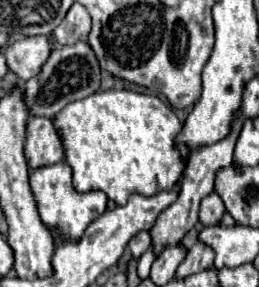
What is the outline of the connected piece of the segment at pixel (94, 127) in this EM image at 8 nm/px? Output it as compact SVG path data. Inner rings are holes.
M116 89L98 91L62 107L52 117L52 125L62 139L64 159L72 167L74 189L80 193L100 189L108 195L108 199L116 201L116 205L124 205L132 193L154 195L162 189L172 189L176 179L180 179L182 161L180 151L174 147L174 135L180 133L182 123L174 111L156 95Z

